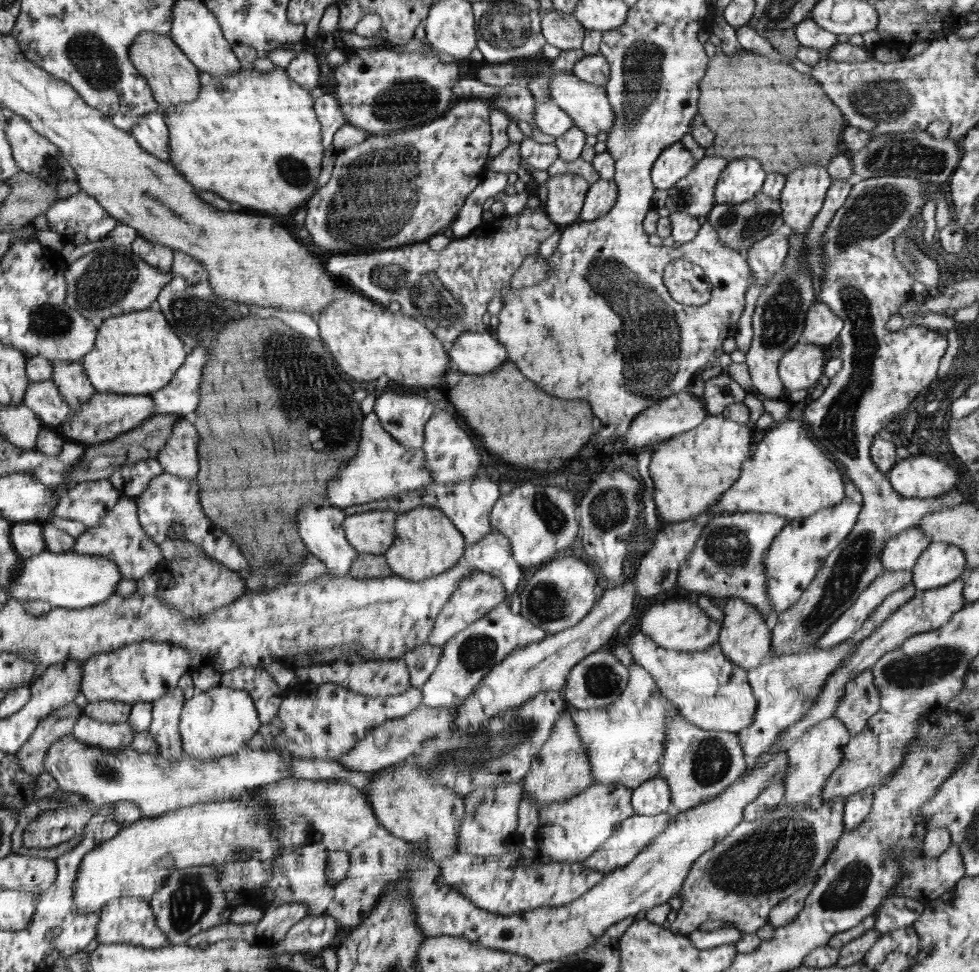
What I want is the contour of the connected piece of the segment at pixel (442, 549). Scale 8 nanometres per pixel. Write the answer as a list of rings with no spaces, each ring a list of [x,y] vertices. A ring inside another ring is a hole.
[[[416,507],[398,514],[395,532],[396,540],[383,556],[393,574],[409,581],[442,574],[454,568],[464,554],[466,542],[463,534],[440,509],[434,507]]]

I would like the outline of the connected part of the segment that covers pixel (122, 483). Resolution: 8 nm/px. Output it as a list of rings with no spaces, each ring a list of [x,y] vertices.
[[[148,458],[135,465],[121,466],[113,472],[109,480],[118,490],[120,498],[128,496],[137,502],[142,492],[150,488],[148,484],[152,484],[152,480],[163,472],[163,468],[156,459]]]

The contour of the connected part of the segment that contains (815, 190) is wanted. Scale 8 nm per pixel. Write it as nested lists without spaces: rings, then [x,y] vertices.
[[[804,166],[785,177],[780,193],[781,216],[792,233],[806,233],[818,212],[822,210],[825,194],[833,183],[826,168]]]

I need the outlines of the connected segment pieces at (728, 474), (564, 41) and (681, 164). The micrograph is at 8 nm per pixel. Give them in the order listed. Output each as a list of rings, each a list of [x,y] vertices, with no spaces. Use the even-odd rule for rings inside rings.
[[[708,415],[700,426],[666,440],[666,446],[660,444],[649,465],[657,514],[666,522],[676,523],[694,520],[709,510],[740,479],[742,463],[751,458],[751,429],[749,424]]]
[[[554,8],[550,14],[542,14],[541,31],[548,44],[560,50],[580,49],[587,29],[574,15],[558,14]]]
[[[680,143],[676,147],[664,149],[651,168],[653,185],[658,190],[670,190],[696,163],[690,151],[681,147]]]

